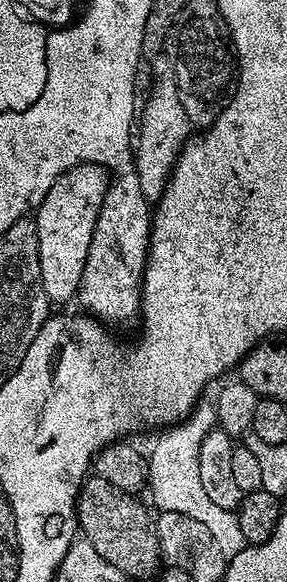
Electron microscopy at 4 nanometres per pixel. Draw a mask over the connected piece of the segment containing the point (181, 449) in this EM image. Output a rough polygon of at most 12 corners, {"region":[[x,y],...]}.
{"region":[[214,406],[162,432],[149,451],[147,484],[156,512],[185,513],[209,529],[228,557],[241,553],[235,511],[201,485],[201,441]]}

